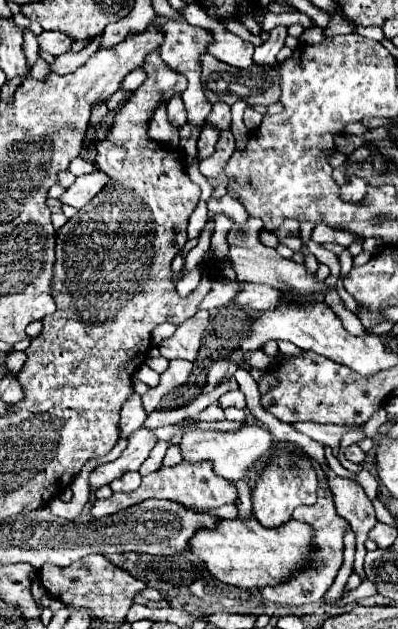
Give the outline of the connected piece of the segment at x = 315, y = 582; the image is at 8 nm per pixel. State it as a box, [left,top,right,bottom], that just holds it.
[261,489,349,605]

